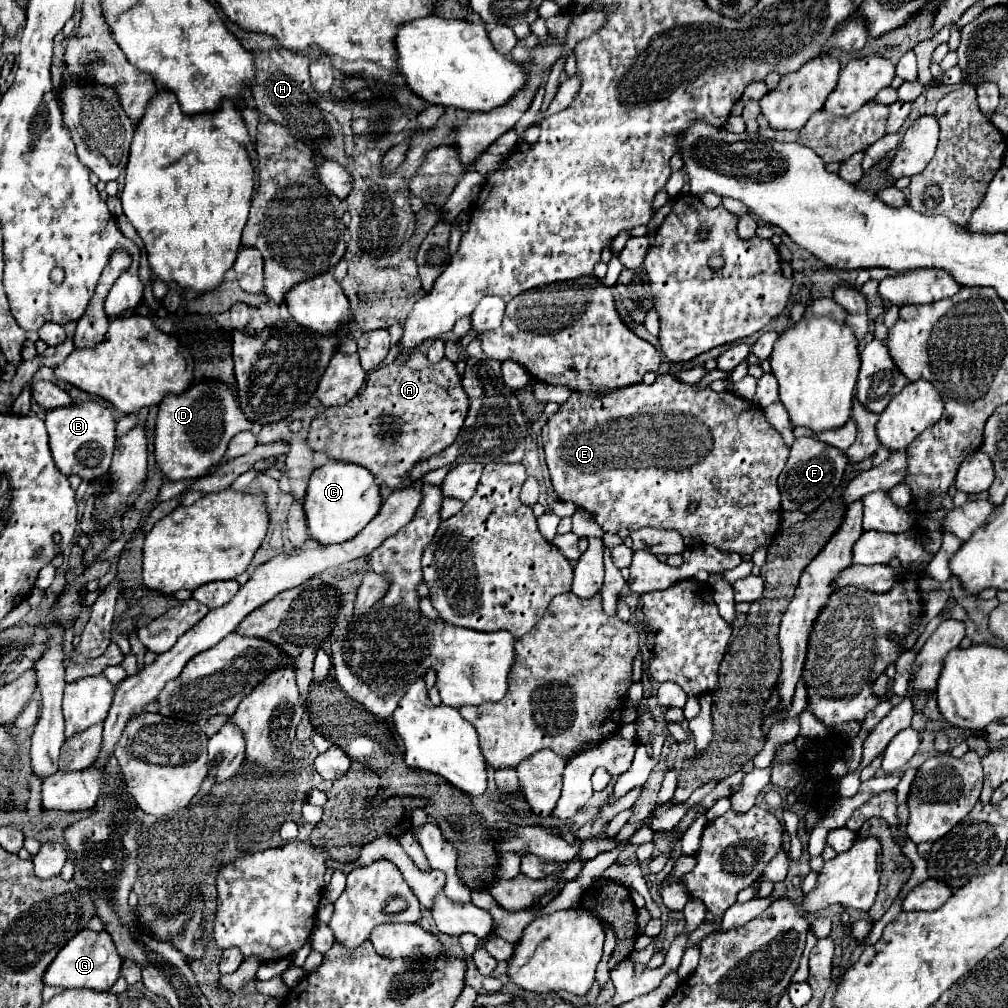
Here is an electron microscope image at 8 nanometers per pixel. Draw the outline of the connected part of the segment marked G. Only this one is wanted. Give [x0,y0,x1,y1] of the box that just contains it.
[44,930,122,992]

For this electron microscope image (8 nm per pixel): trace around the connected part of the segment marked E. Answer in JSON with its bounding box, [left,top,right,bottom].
[542,374,788,554]

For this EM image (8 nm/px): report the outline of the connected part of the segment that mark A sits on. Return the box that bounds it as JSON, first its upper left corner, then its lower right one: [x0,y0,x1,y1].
[308,348,468,490]

